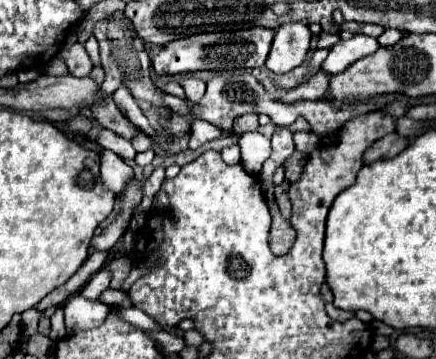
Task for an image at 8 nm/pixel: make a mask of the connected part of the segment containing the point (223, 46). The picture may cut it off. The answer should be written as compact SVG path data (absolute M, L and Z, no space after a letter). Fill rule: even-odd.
M265 27L241 29L241 31L219 31L219 33L197 33L193 37L181 37L161 47L153 59L153 69L157 75L179 75L191 71L223 71L237 67L263 67L269 47L273 41L273 31Z

